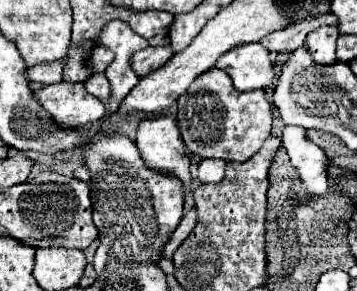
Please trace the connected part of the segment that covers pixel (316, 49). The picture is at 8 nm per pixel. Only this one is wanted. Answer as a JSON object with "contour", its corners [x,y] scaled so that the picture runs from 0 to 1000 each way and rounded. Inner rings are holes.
{"contour":[[[908,86],[863,113],[857,162],[885,216],[896,223],[941,216],[941,127],[947,127],[947,93],[936,86]]]}

